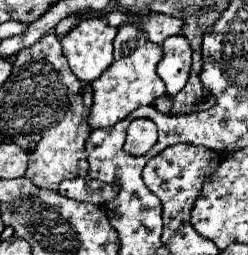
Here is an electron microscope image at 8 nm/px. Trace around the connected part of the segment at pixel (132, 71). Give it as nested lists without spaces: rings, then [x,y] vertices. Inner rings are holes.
[[[124,24],[114,38],[114,56],[116,58],[112,66],[104,70],[104,74],[90,84],[94,90],[94,104],[88,116],[92,130],[114,126],[116,122],[124,120],[130,112],[134,112],[138,106],[152,104],[154,98],[166,94],[164,82],[156,74],[156,64],[162,58],[162,46],[148,42],[144,32],[136,30],[130,24]]]

